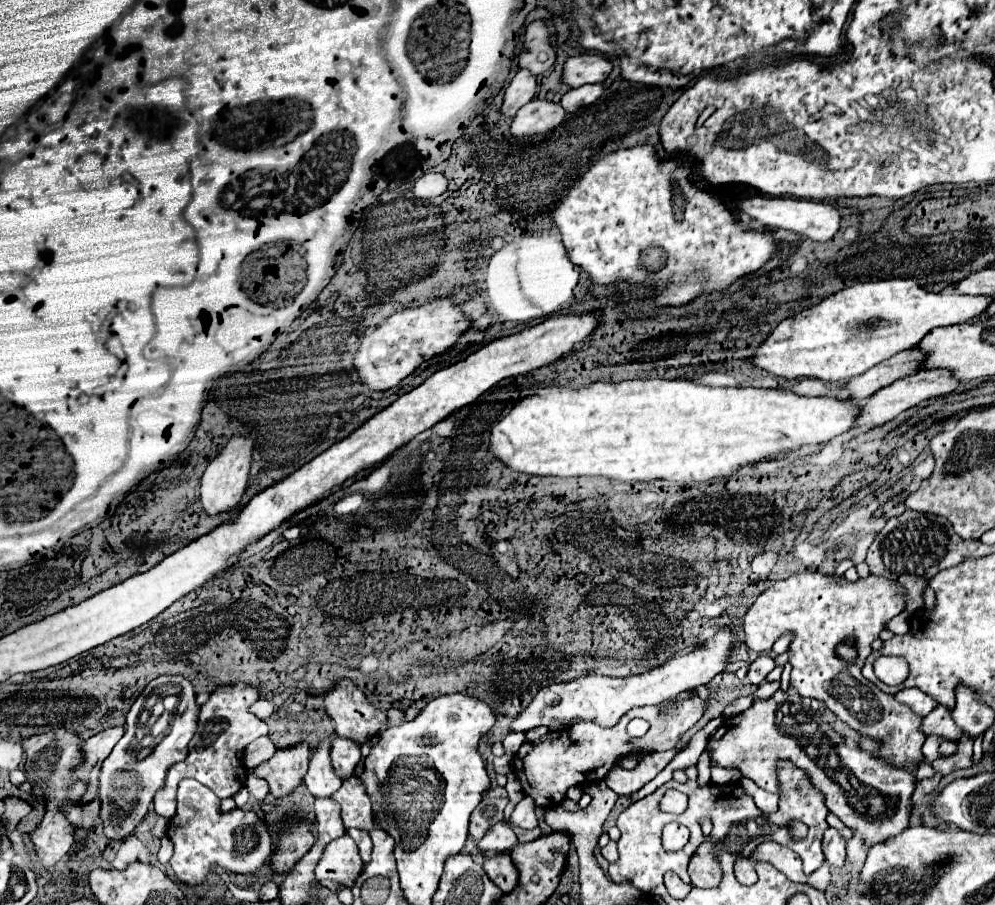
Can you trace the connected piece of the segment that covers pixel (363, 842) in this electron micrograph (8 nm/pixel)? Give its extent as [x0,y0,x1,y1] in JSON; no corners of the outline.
[346,828,373,862]

